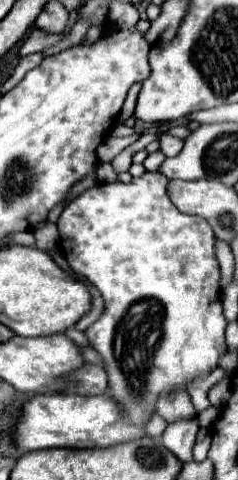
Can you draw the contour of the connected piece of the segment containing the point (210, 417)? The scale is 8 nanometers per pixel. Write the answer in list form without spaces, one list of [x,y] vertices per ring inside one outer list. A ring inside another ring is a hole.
[[[209,407],[209,409],[201,411],[199,413],[199,427],[209,429],[217,421],[217,417],[219,417],[219,409],[215,409],[215,407]]]

